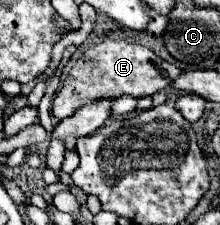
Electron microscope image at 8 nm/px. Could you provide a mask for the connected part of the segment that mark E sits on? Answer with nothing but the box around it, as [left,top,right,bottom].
[53,40,183,120]

